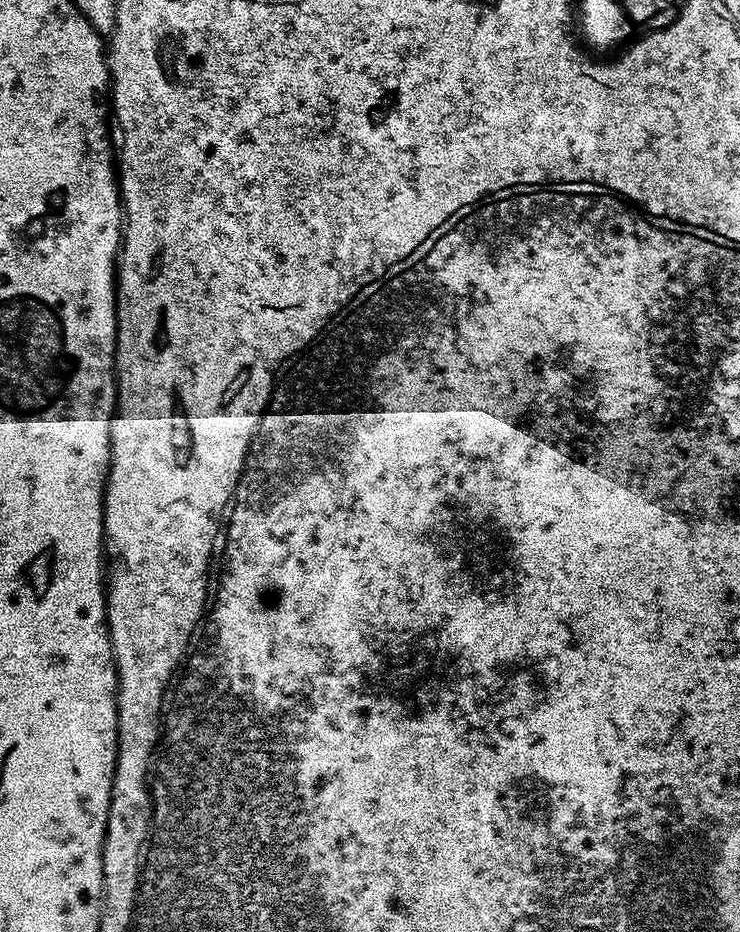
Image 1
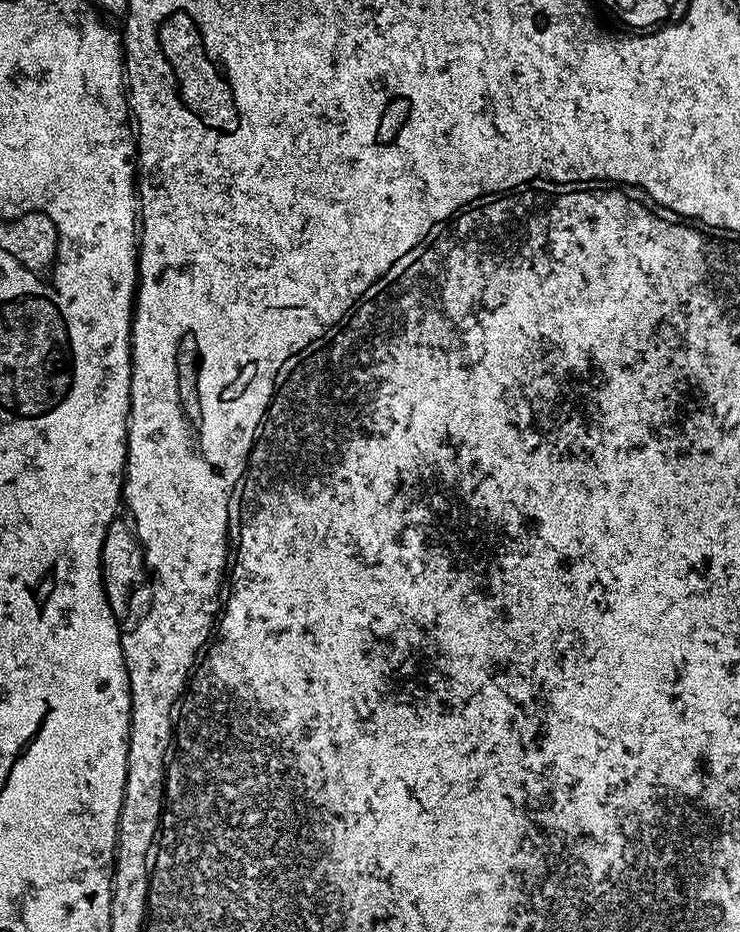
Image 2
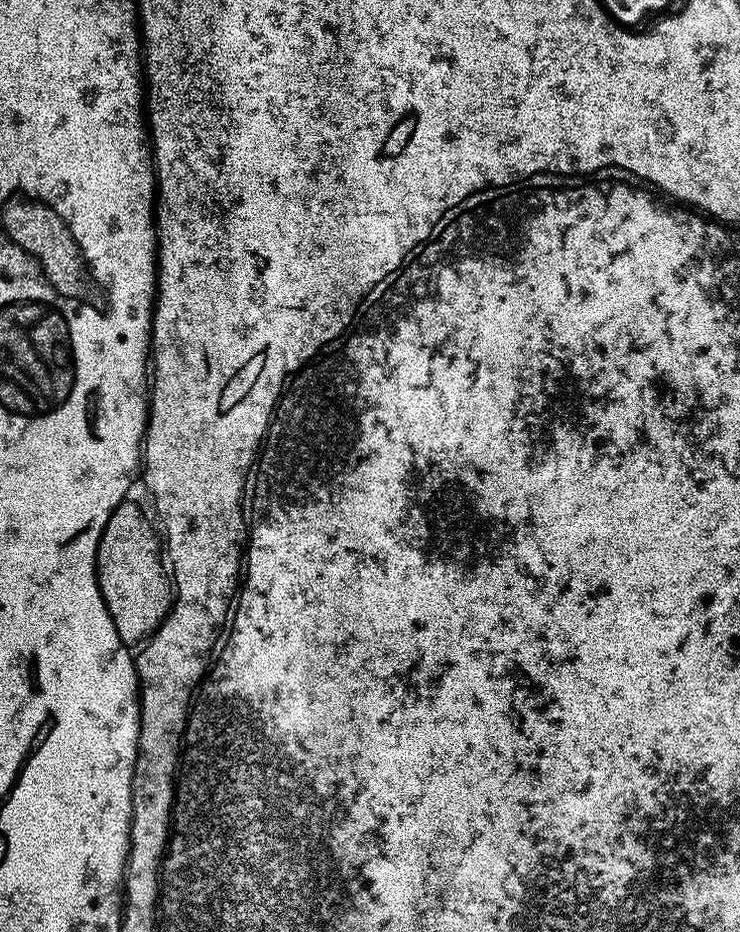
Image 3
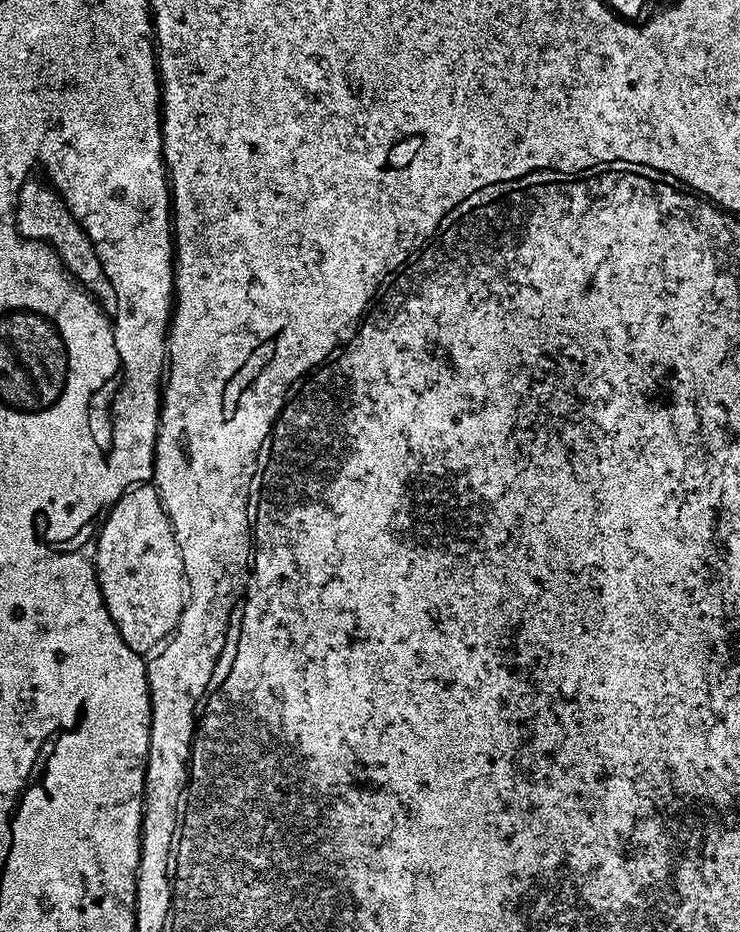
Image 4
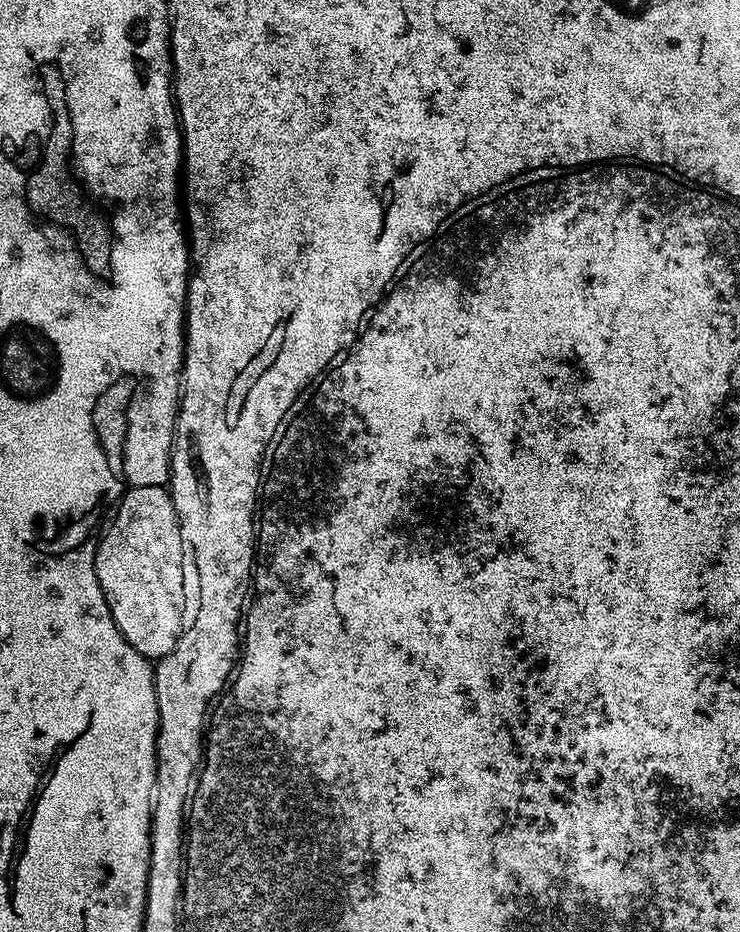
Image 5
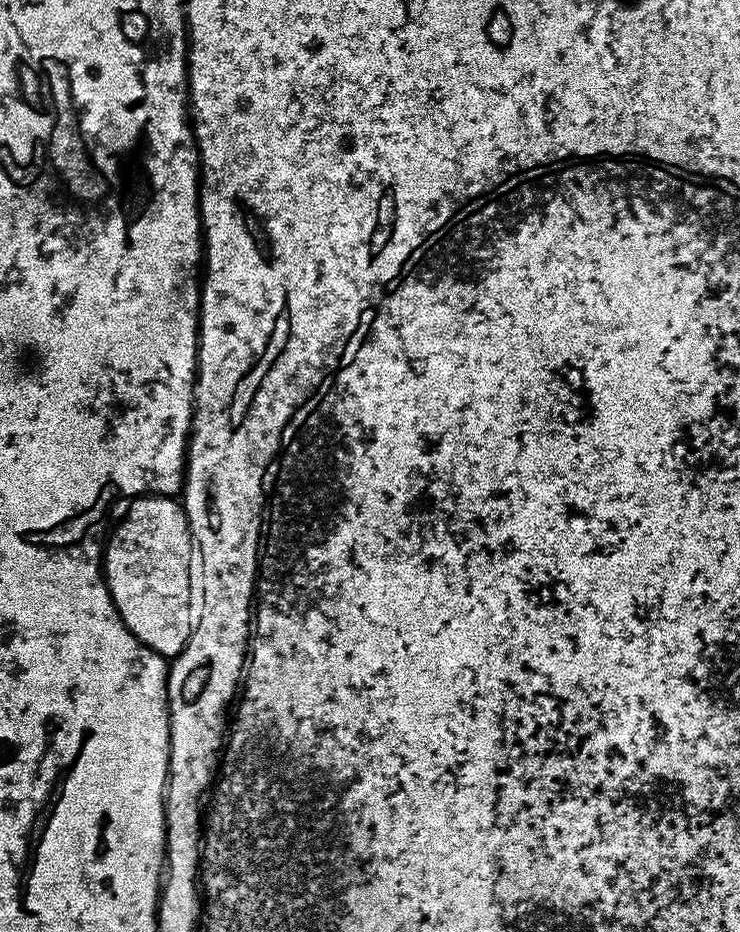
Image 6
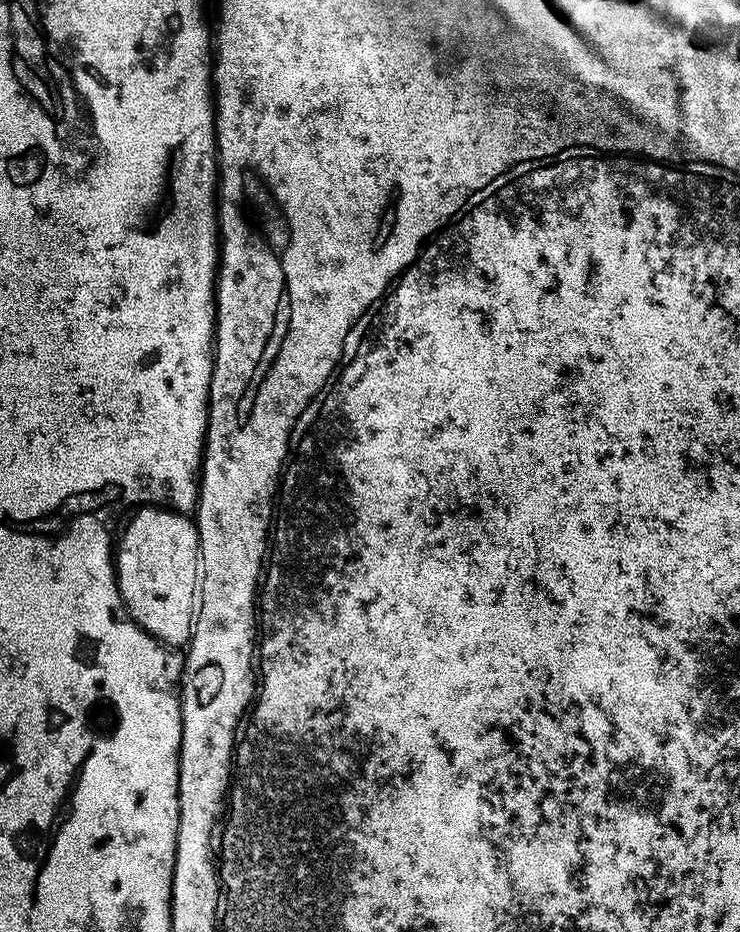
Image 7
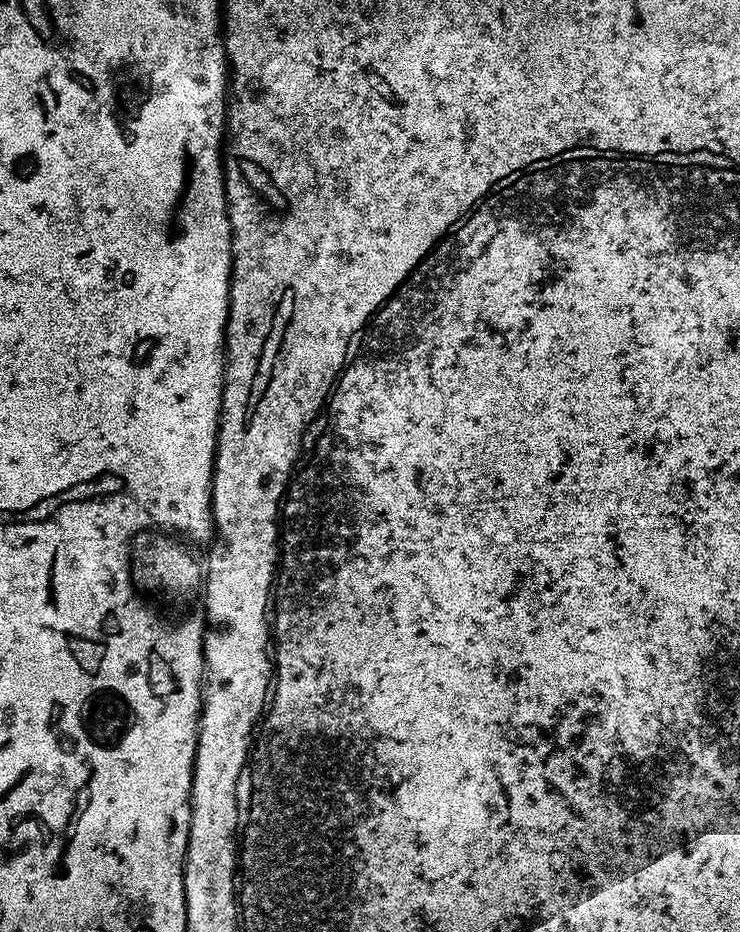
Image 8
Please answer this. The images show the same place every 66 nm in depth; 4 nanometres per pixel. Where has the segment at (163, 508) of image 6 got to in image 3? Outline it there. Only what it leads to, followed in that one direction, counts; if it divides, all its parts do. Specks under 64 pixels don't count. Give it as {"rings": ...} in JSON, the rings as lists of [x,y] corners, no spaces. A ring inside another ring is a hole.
{"rings":[[[125,502],[110,514],[96,551],[96,574],[100,593],[126,646],[139,645],[159,628],[174,599],[170,576],[162,559],[162,544],[152,533],[144,512],[136,504]]]}

